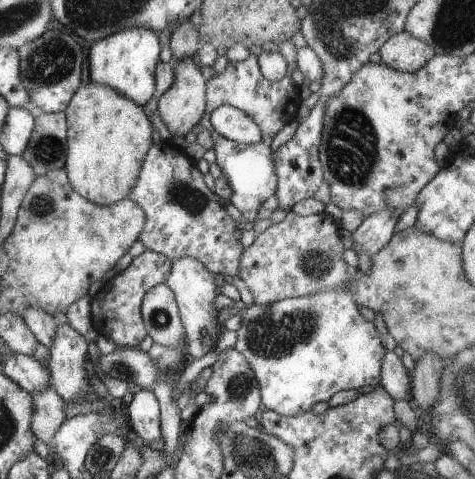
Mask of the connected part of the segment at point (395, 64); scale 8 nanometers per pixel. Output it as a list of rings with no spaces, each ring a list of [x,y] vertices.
[[[404,31],[392,34],[377,52],[381,64],[404,73],[414,73],[422,68],[434,54],[428,44]]]

